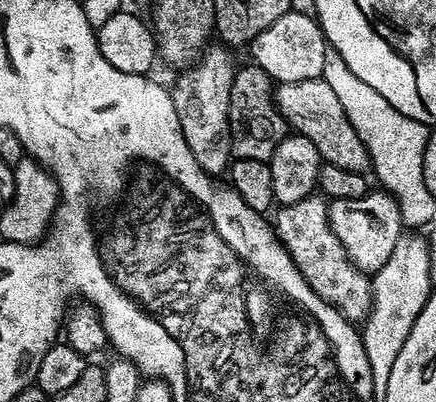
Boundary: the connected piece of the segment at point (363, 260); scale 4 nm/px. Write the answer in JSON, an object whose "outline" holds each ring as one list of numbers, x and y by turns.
{"outline":[[369,191,361,199,337,199,331,201,327,209,327,218,333,227,333,235,341,239,341,247,358,269,368,275,381,271,389,260,400,236,405,232,401,211,395,197,386,191]]}

